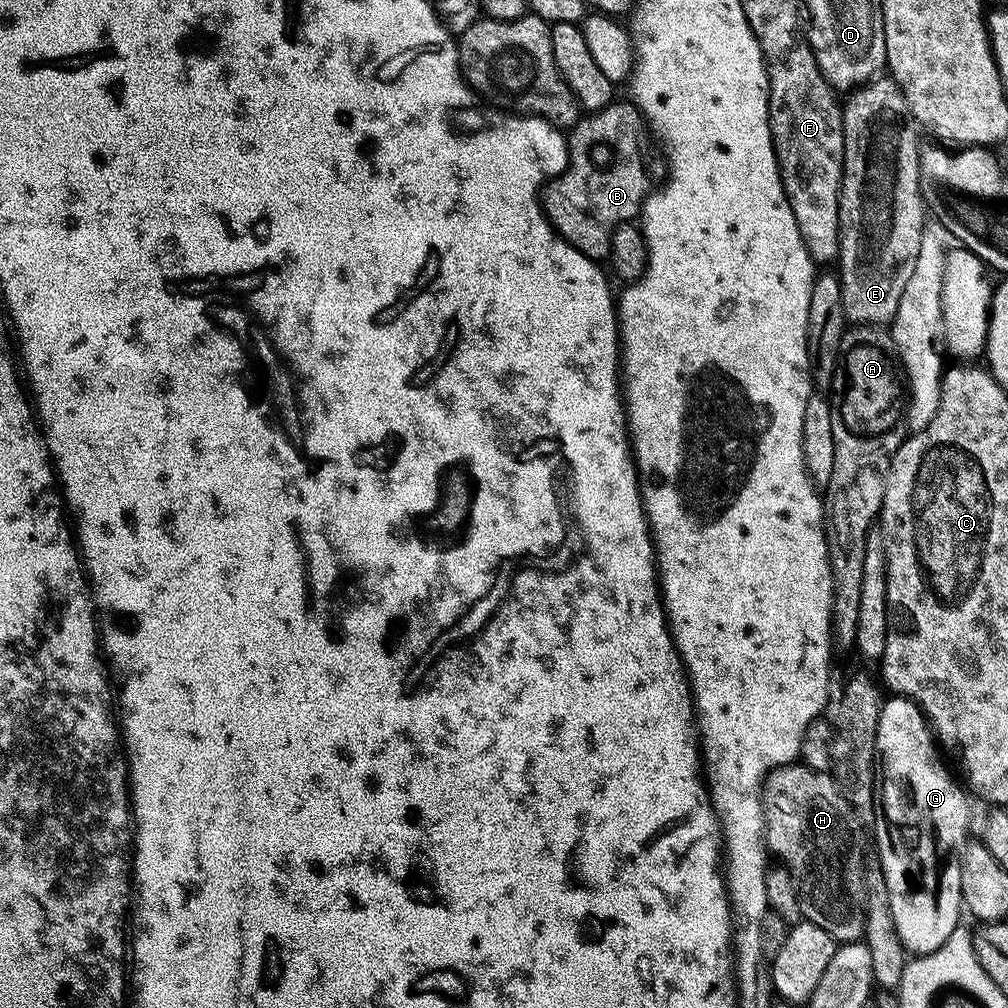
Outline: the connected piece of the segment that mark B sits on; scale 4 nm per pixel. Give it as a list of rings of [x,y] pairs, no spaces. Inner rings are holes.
[[[614,102],[609,108],[585,115],[571,129],[567,137],[568,168],[551,181],[542,193],[544,214],[556,233],[597,262],[607,261],[611,257],[612,236],[624,225],[631,225],[641,219],[644,202],[650,195],[648,164],[644,161],[644,139],[650,136],[650,129],[635,103],[620,103]]]

